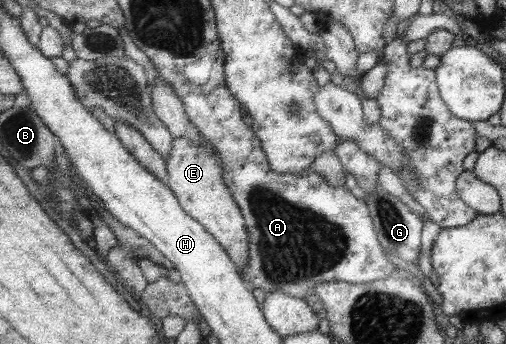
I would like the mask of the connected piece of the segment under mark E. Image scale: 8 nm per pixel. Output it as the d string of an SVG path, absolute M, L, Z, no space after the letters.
M202 136L197 143L184 137L176 137L172 140L166 165L167 178L164 184L179 199L183 211L199 221L223 245L238 270L243 269L249 254L246 226L243 224L243 215L223 180L223 165L216 151L205 143Z

